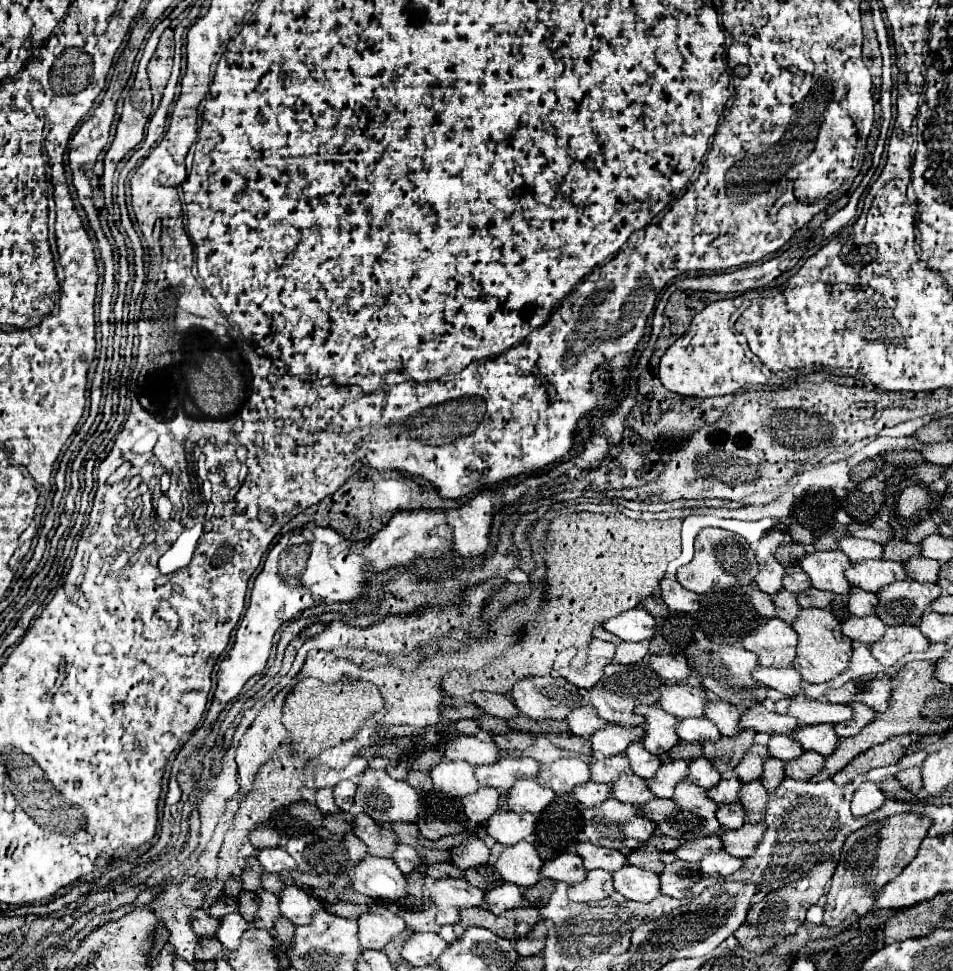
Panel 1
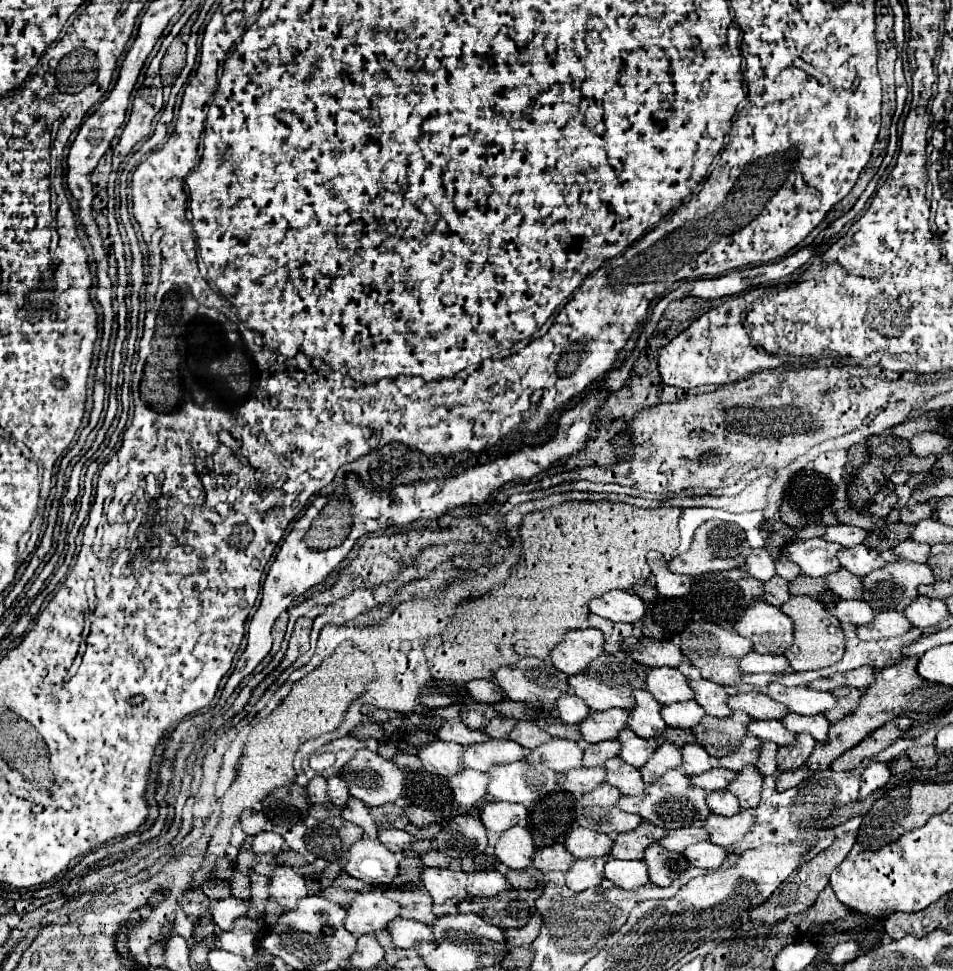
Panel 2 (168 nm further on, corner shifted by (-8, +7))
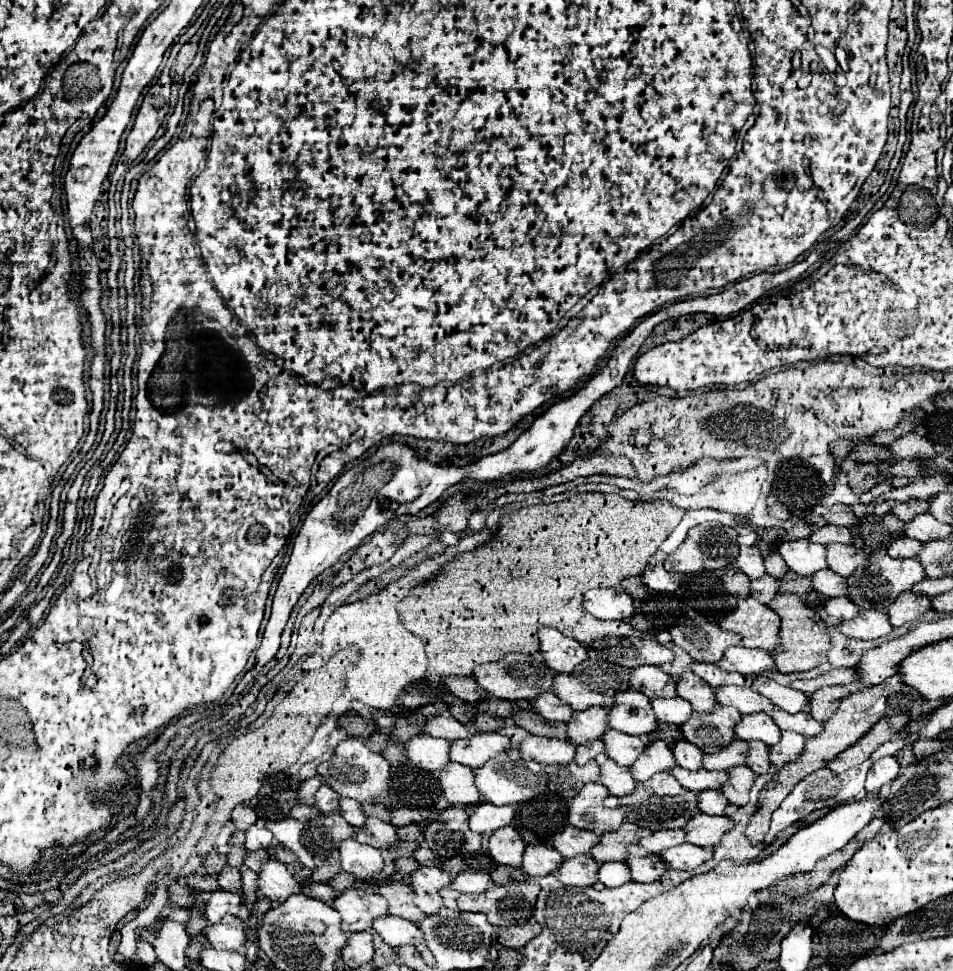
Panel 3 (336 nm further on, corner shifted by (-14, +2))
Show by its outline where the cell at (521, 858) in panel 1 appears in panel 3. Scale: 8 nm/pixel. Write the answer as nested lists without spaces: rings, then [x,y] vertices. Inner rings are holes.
[[[514,826],[490,834],[490,854],[498,864],[520,868],[526,844]]]

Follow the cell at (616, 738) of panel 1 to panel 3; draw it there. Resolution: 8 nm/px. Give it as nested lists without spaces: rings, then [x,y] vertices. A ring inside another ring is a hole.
[[[594,706],[584,712],[574,712],[574,718],[568,722],[568,738],[574,744],[586,744],[598,740],[608,730],[608,710]]]

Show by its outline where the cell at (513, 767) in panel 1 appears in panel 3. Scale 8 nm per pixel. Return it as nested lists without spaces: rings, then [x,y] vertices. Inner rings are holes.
[[[474,734],[470,740],[452,742],[450,746],[450,760],[464,764],[468,768],[480,768],[496,754],[510,750],[510,738],[502,734]]]

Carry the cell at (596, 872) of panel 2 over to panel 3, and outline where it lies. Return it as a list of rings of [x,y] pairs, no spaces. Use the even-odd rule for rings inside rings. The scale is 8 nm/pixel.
[[[592,856],[568,858],[556,872],[556,878],[566,886],[592,886],[598,882],[598,862]]]

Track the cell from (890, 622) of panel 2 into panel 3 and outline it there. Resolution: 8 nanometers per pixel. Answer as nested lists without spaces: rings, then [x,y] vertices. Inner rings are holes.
[[[870,608],[870,610],[862,610],[862,614],[858,614],[858,618],[850,620],[850,622],[842,622],[840,630],[842,630],[842,634],[846,634],[850,638],[872,640],[872,638],[888,636],[892,632],[892,624],[890,624],[886,612]]]

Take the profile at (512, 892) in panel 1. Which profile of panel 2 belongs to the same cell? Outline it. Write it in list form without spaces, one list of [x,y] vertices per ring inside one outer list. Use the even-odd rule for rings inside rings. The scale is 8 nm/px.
[[[488,871],[488,873],[474,873],[470,875],[470,887],[480,889],[480,897],[492,897],[500,891],[508,889],[508,881],[500,871]]]

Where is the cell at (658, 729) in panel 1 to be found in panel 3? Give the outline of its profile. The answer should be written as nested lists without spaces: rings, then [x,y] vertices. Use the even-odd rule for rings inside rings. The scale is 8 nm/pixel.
[[[626,690],[618,694],[616,704],[610,708],[610,726],[632,736],[648,736],[658,728],[658,718],[646,696]]]

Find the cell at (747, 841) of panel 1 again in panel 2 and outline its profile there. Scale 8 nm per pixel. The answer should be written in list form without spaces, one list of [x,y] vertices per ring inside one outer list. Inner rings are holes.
[[[750,811],[736,813],[736,817],[720,817],[710,813],[710,817],[704,821],[704,829],[708,829],[710,841],[722,847],[730,847],[742,841],[742,837],[750,831],[752,825],[754,825],[754,815]]]

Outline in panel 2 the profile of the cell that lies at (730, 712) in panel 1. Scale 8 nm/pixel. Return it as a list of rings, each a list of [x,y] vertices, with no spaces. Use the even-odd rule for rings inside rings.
[[[698,679],[698,681],[688,681],[688,685],[692,685],[692,691],[696,693],[696,703],[714,717],[728,717],[730,709],[726,705],[728,701],[728,689],[724,689],[722,685],[716,685],[708,679]]]

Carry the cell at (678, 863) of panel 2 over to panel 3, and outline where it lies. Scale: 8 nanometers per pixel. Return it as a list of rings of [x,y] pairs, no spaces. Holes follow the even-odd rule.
[[[630,846],[626,864],[630,866],[632,878],[636,882],[648,882],[648,884],[658,882],[660,876],[668,870],[668,864],[658,854],[650,854],[642,846]]]

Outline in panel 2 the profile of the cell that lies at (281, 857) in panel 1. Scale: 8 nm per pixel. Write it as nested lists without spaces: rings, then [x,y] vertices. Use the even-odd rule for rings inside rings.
[[[262,831],[262,833],[256,833],[252,837],[252,851],[254,853],[272,853],[272,855],[276,855],[282,849],[286,849],[286,843],[278,833]]]

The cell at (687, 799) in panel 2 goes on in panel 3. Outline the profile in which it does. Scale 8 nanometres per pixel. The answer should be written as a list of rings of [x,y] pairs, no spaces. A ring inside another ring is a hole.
[[[662,772],[662,774],[654,774],[644,784],[638,784],[634,794],[620,798],[620,806],[628,806],[630,812],[626,820],[638,822],[638,826],[642,828],[650,828],[652,832],[674,830],[674,828],[684,828],[688,820],[698,812],[698,794],[680,786],[670,772]]]

